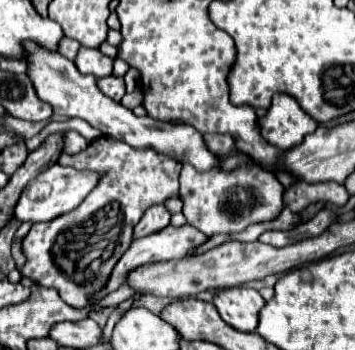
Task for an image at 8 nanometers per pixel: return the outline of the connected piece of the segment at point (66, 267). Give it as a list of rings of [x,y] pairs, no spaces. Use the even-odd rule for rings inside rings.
[[[108,136],[92,140],[80,154],[60,152],[58,164],[74,166],[76,170],[96,170],[100,180],[76,210],[52,222],[32,224],[22,242],[26,262],[20,274],[34,284],[56,288],[68,306],[84,308],[88,306],[88,294],[104,286],[112,266],[130,246],[132,226],[142,218],[142,212],[168,198],[178,198],[178,176],[182,166],[180,162],[172,162],[172,158],[152,154],[152,150],[136,154],[136,150],[124,146],[124,142],[116,142],[116,138]]]

